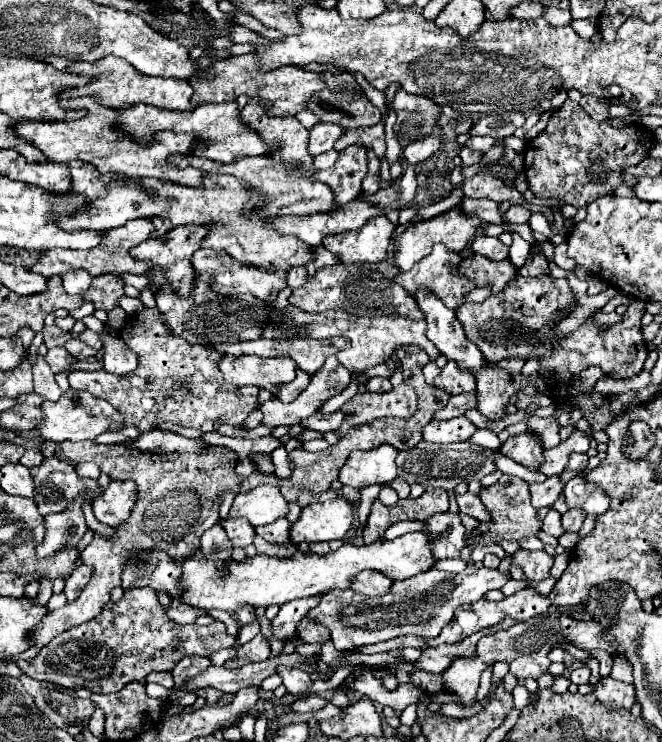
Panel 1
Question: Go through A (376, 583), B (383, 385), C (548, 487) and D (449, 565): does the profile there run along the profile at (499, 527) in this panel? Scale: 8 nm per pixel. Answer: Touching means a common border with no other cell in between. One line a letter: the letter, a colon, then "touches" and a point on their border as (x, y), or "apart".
A: apart
B: apart
C: touches (530, 498)
D: touches (463, 560)

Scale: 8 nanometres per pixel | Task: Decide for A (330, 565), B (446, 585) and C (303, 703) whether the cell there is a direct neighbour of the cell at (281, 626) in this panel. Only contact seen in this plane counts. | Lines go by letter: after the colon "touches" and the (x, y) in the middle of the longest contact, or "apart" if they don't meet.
A: touches (300, 598)
B: touches (313, 606)
C: apart

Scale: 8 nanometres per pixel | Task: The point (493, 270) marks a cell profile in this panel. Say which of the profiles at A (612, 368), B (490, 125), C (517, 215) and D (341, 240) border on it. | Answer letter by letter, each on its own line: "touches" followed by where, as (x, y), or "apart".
A: touches (505, 286)
B: apart
C: apart
D: apart

